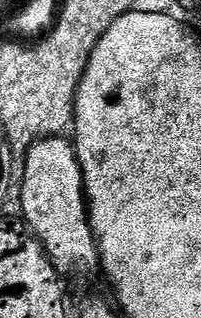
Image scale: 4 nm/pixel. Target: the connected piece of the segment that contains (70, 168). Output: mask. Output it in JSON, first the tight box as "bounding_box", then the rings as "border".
{"bounding_box":[22,135,100,275],"border":[[[51,135],[43,137],[42,140],[36,141],[34,146],[30,148],[24,155],[26,161],[22,165],[22,217],[26,220],[25,228],[29,230],[33,236],[38,238],[46,254],[49,255],[50,261],[58,269],[59,274],[67,275],[66,273],[90,273],[93,269],[99,268],[100,262],[98,260],[98,244],[94,238],[94,232],[90,226],[90,215],[86,211],[86,188],[82,185],[82,168],[78,162],[78,153],[74,149],[73,140],[67,139],[62,135]]]}

